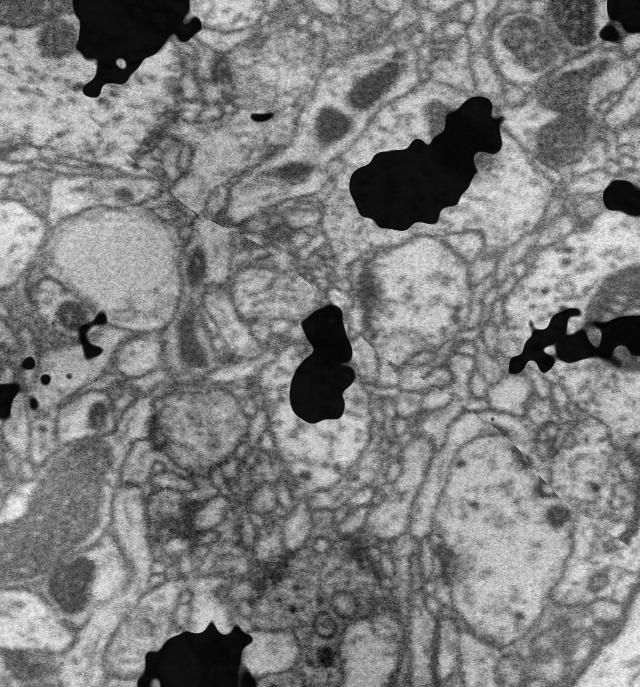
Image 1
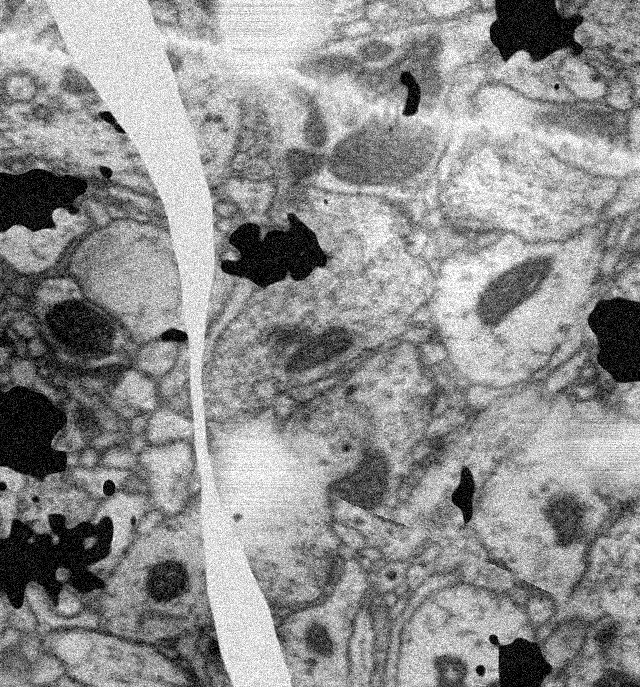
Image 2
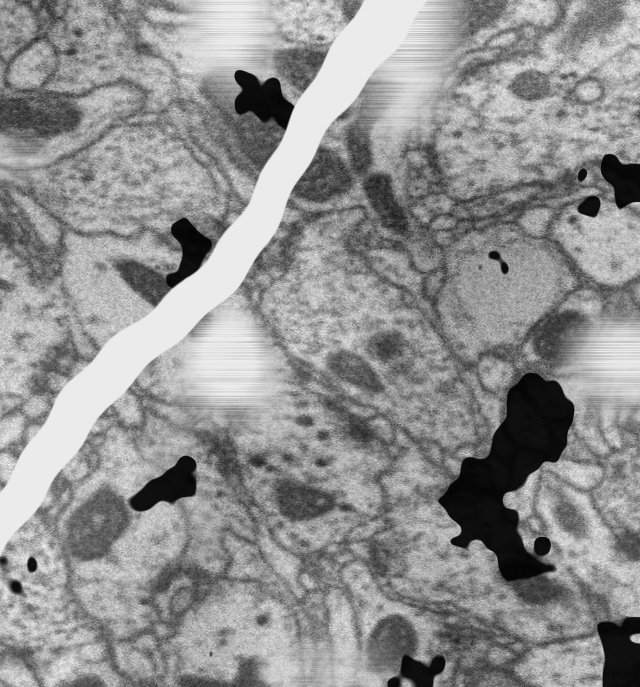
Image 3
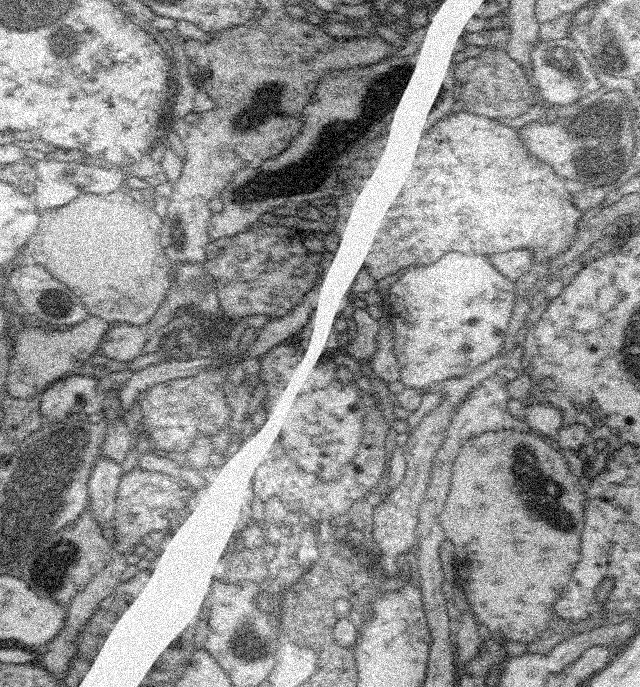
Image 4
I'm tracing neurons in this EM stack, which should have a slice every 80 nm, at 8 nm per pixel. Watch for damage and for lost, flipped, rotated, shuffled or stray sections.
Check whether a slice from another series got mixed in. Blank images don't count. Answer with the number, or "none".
none

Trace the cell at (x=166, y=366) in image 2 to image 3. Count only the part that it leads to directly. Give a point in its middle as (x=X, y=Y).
(x=496, y=374)

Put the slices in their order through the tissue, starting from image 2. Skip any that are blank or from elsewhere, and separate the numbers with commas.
2, 3, 4, 1

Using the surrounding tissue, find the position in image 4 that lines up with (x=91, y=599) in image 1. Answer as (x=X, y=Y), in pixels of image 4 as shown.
(x=59, y=579)

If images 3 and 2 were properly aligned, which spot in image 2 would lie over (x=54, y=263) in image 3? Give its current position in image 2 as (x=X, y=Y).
(x=588, y=268)

